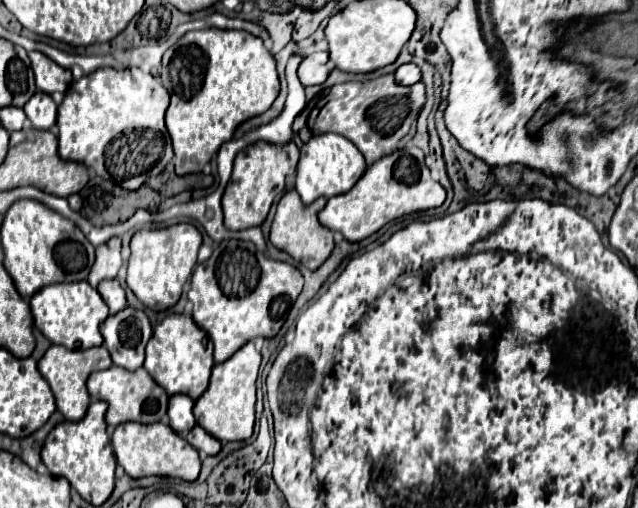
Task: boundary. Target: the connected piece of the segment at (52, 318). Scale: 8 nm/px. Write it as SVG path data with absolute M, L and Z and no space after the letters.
M88 281L44 287L30 299L30 307L34 315L34 325L50 343L64 345L68 349L90 349L102 345L104 341L100 325L108 317L108 307L100 293L94 287L90 287Z

